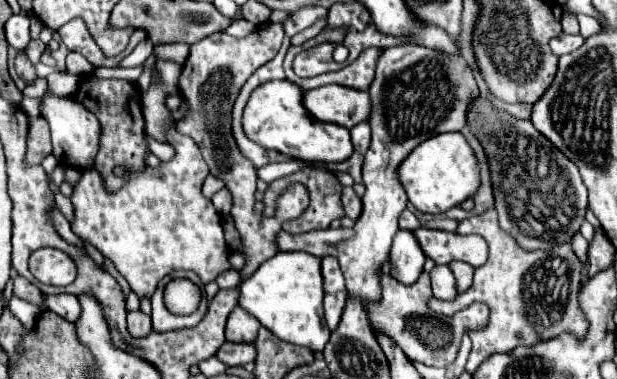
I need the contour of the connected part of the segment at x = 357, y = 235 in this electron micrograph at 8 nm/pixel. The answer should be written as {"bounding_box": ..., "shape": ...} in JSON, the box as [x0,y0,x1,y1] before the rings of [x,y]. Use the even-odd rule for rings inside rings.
{"bounding_box":[278,44,478,310],"shape":[[[412,44],[386,48],[378,58],[376,78],[368,88],[372,104],[368,118],[372,128],[372,144],[362,166],[366,192],[362,196],[360,218],[352,228],[326,228],[300,236],[280,232],[278,248],[304,250],[318,258],[334,256],[340,260],[340,268],[346,278],[346,292],[358,298],[364,310],[368,310],[370,302],[380,302],[380,272],[388,260],[392,240],[400,230],[398,216],[408,202],[406,192],[396,178],[396,168],[420,142],[430,136],[462,130],[466,126],[464,112],[476,92],[478,86],[472,76],[472,68],[462,56],[444,56],[440,52],[432,52],[430,48]]]}

